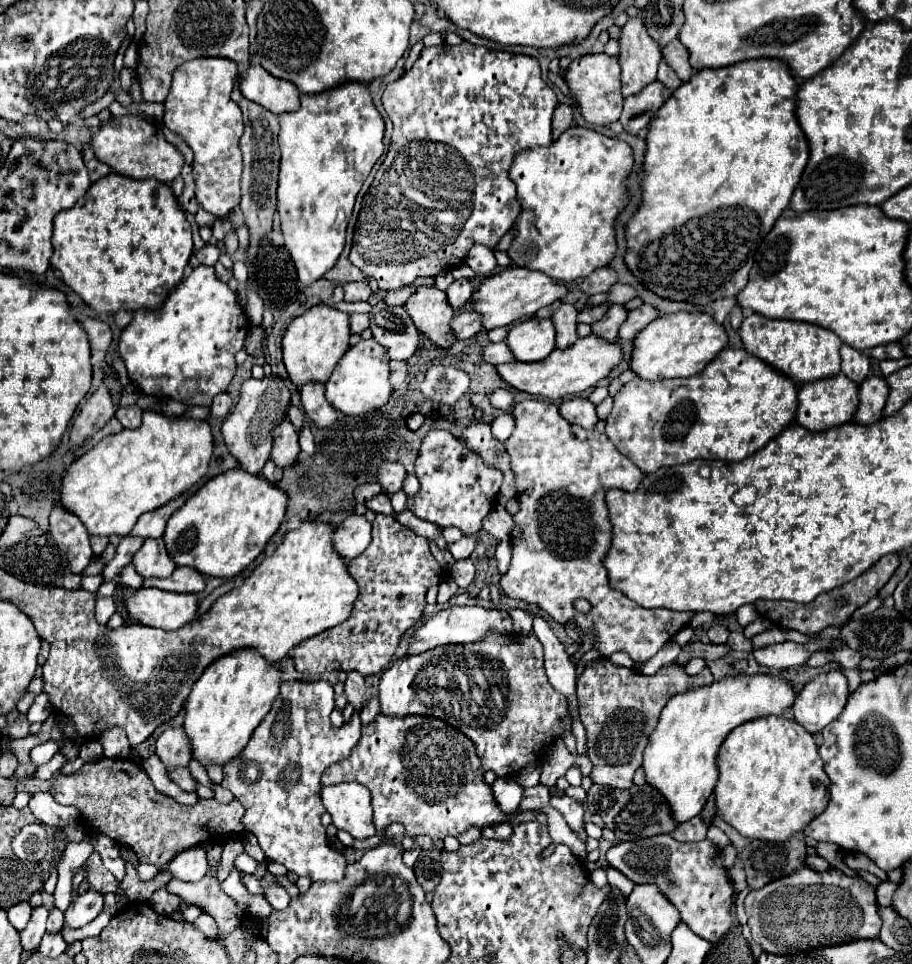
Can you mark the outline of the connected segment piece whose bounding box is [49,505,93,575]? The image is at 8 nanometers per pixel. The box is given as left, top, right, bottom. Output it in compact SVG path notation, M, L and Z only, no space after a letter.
M59 505L51 509L49 521L51 521L49 533L53 535L57 547L65 553L71 573L81 575L93 559L93 551L89 545L89 533L85 525L81 525L77 517L67 513Z

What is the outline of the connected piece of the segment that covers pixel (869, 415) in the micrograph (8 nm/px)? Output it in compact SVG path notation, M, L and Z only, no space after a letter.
M869 377L859 385L859 407L855 411L853 423L873 425L881 419L881 411L885 407L889 395L889 387L885 387L883 377Z

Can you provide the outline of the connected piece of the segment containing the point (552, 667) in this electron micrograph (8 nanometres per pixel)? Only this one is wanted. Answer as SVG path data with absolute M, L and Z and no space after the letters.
M533 616L533 633L537 635L539 643L543 645L543 657L545 657L545 671L551 681L551 685L563 693L569 701L569 713L577 713L577 701L575 701L575 673L577 667L569 661L571 657L565 653L565 645L559 643L551 627L541 619Z

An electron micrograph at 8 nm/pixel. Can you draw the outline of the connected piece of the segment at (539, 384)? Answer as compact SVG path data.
M589 335L577 339L567 349L553 349L553 353L549 353L549 357L545 357L543 361L537 363L513 361L497 365L495 369L499 377L517 391L525 391L545 399L561 399L565 395L583 395L591 391L601 379L609 375L609 371L613 371L615 365L619 365L619 361L621 361L621 349L617 343L605 343L599 337Z

